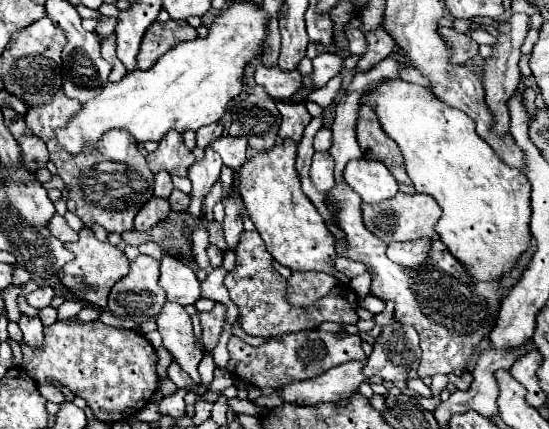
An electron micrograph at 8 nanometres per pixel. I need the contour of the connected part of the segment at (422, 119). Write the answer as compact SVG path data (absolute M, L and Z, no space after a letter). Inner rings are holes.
M389 78L371 86L367 90L367 98L375 104L375 112L387 136L399 144L405 158L407 174L415 190L433 196L441 206L443 214L435 230L449 248L449 252L457 260L461 260L477 280L501 278L507 270L515 266L515 260L527 250L531 240L531 234L527 232L531 206L529 182L525 174L517 168L509 168L495 156L491 146L477 136L475 122L467 118L467 114L447 106L429 88L421 84L411 84L401 78Z

